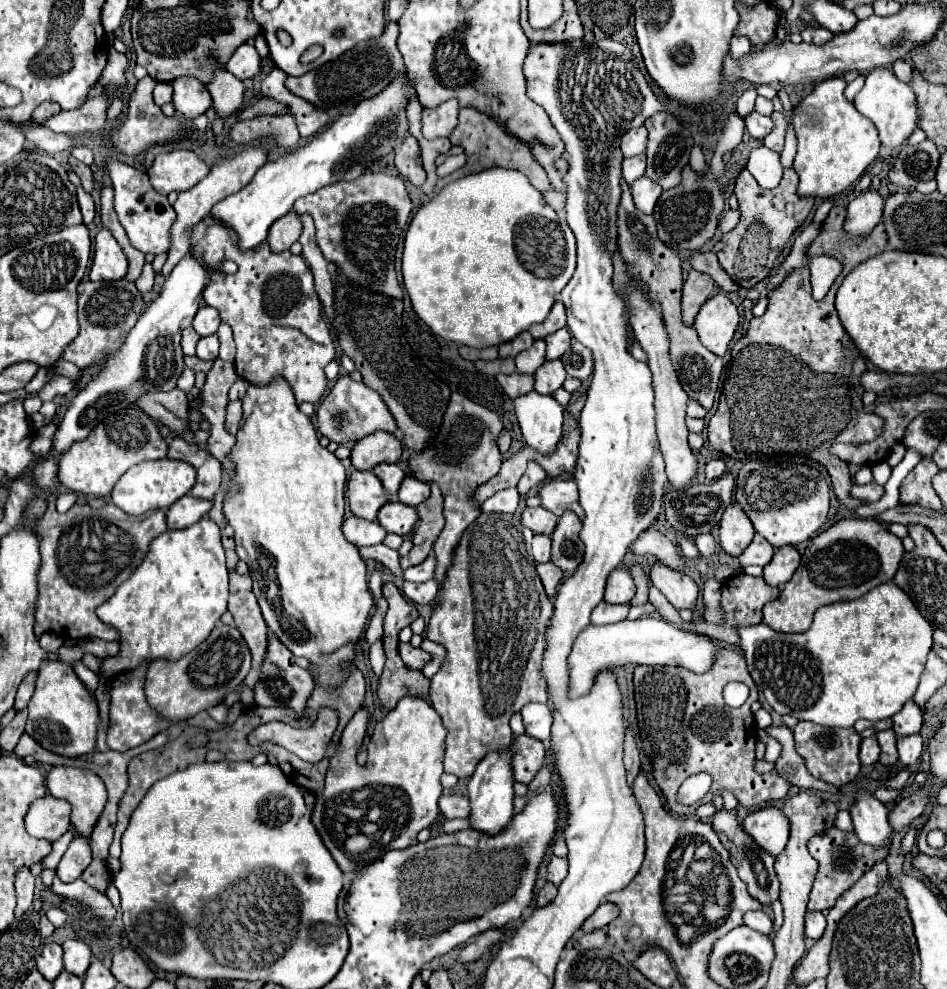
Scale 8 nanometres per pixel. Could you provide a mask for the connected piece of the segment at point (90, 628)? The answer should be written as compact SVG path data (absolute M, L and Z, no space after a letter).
M54 496L48 498L48 508L36 528L40 540L40 570L38 570L38 600L36 600L36 636L44 632L58 632L64 638L102 638L120 640L120 632L104 624L96 616L96 608L104 604L112 592L130 578L130 574L142 564L148 552L148 544L164 534L166 514L162 510L150 510L142 518L126 516L114 504L100 510L74 504L66 514L58 514Z

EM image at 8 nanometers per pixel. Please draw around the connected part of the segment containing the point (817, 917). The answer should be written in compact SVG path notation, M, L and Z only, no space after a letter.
M806 912L806 936L820 938L826 928L826 918L822 912Z

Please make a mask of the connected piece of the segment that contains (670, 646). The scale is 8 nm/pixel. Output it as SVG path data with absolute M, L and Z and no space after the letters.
M638 618L624 620L616 624L584 628L574 640L572 652L568 656L568 696L584 696L594 686L596 676L602 670L614 670L626 664L648 664L648 666L684 666L692 672L706 672L714 660L714 650L718 644L702 634L684 632L670 622L658 618Z

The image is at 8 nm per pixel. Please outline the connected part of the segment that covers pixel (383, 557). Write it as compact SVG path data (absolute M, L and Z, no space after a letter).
M378 544L378 546L368 546L368 548L358 548L362 558L372 558L376 562L380 562L382 566L386 566L394 576L402 578L402 568L400 568L400 556L396 550Z

